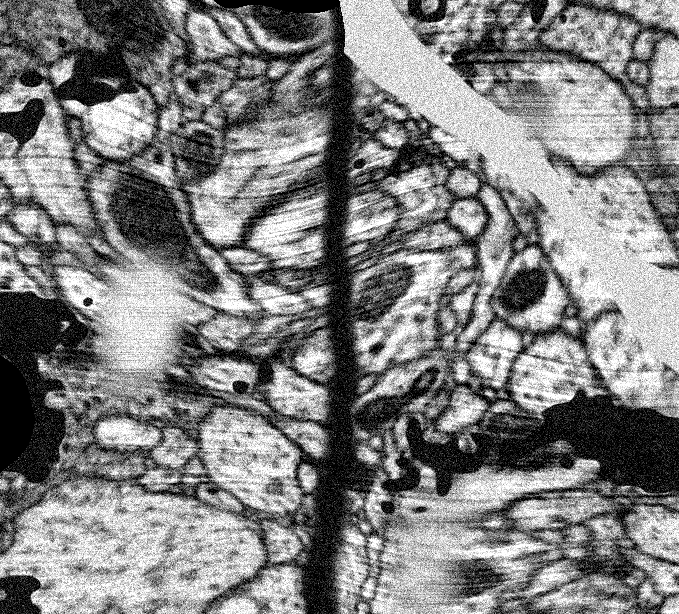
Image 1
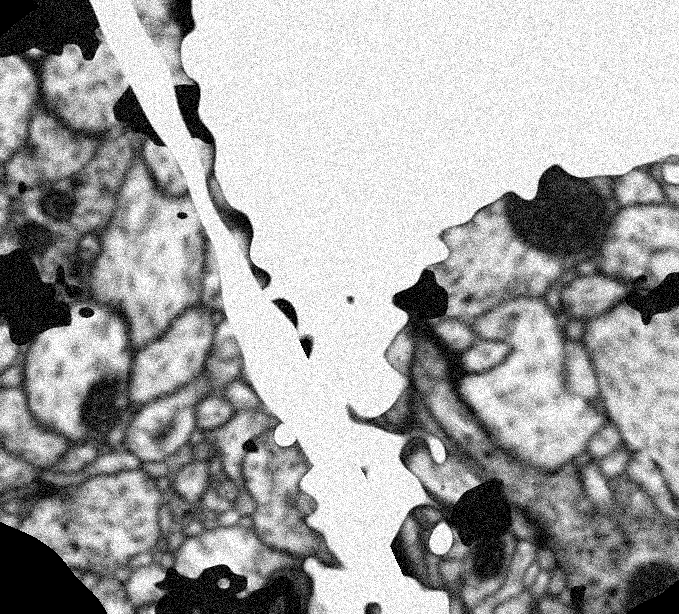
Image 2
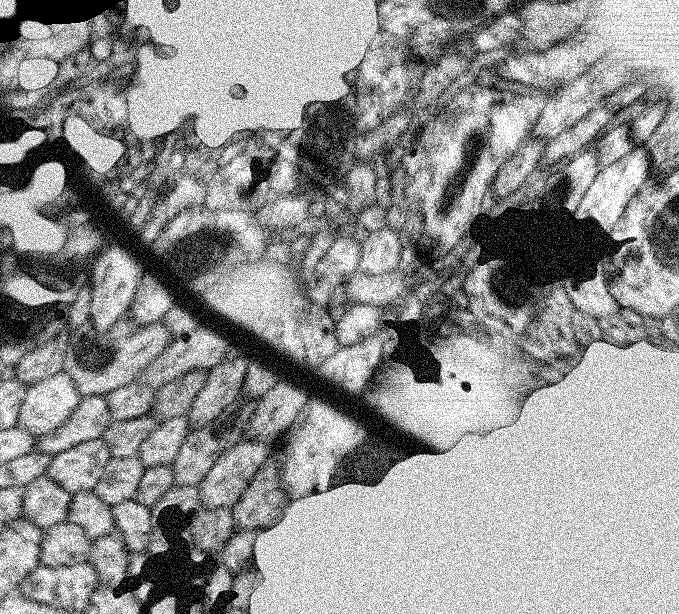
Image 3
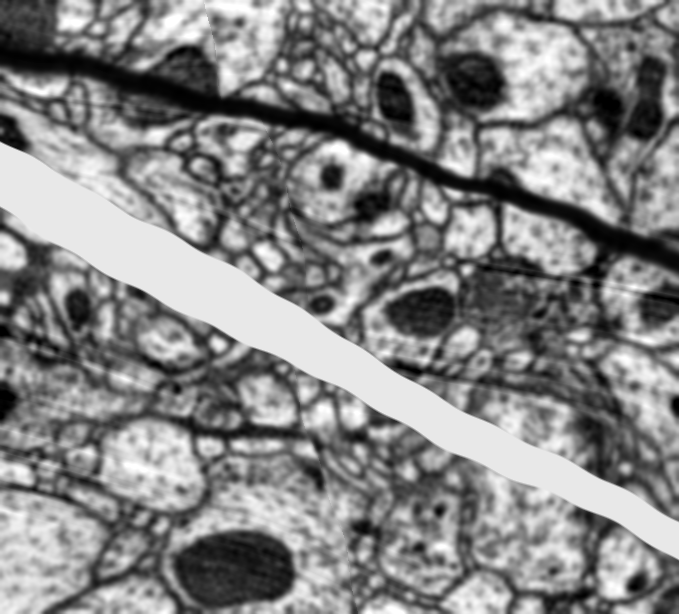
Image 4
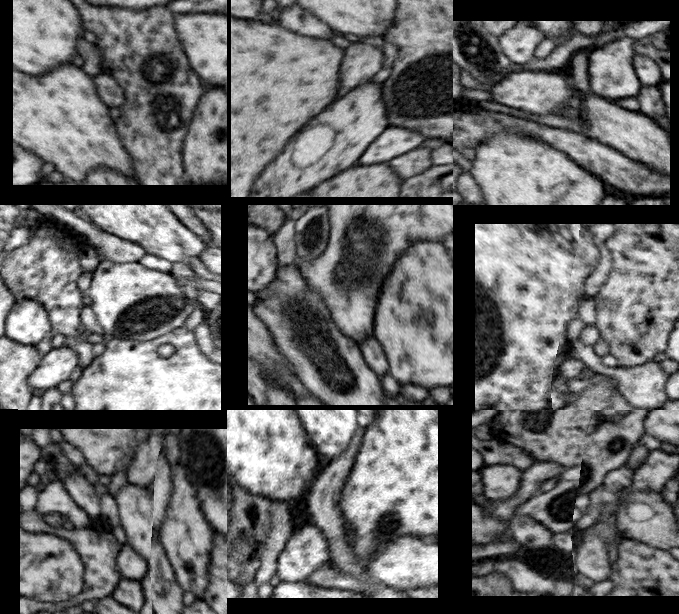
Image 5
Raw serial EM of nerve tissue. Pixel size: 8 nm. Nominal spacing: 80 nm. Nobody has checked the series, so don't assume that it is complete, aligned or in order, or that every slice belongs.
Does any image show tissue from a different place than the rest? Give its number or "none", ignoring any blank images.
3

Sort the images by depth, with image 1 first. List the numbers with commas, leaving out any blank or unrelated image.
1, 5, 2, 4

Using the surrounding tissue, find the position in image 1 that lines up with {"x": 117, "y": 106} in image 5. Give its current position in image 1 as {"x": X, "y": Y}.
{"x": 678, "y": 215}

